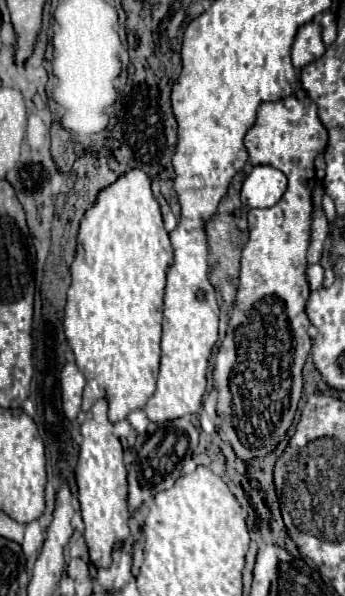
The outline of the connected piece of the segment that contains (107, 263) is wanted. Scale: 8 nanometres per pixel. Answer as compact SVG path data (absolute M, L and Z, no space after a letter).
M131 169L97 193L95 203L81 219L63 319L65 337L75 353L75 363L87 379L81 411L89 411L91 403L105 397L109 401L109 421L115 423L125 419L131 411L143 409L147 399L155 393L161 353L165 269L171 261L173 249L169 233L163 227L161 207L151 191L151 179L145 171Z

